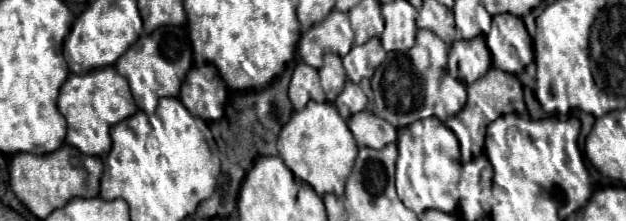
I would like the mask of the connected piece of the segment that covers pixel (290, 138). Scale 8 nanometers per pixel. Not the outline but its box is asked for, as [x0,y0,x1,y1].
[277,101,357,195]

